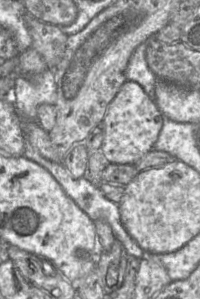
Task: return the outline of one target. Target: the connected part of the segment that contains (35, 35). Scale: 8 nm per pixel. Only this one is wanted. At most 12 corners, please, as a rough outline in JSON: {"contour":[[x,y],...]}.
{"contour":[[27,16],[27,29],[49,69],[62,60],[68,39],[59,26]]}

